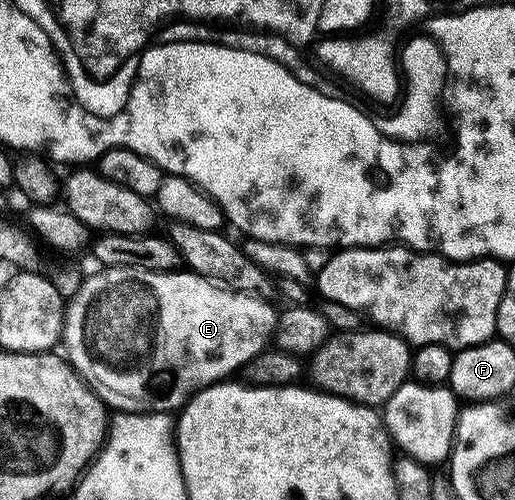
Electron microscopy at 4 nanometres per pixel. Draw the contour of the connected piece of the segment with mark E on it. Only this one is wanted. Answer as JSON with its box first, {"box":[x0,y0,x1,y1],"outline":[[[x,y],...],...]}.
{"box":[63,268,279,413],"outline":[[[102,268],[101,273],[89,277],[77,289],[77,294],[68,298],[65,307],[65,331],[63,349],[70,365],[76,369],[85,384],[100,397],[101,402],[110,410],[123,413],[167,413],[180,410],[199,390],[208,385],[216,385],[234,376],[233,372],[244,370],[245,364],[270,348],[279,326],[278,310],[273,310],[268,300],[253,296],[252,293],[238,293],[220,283],[214,283],[207,277],[201,277],[192,271],[174,271],[156,273],[150,269]]]}

